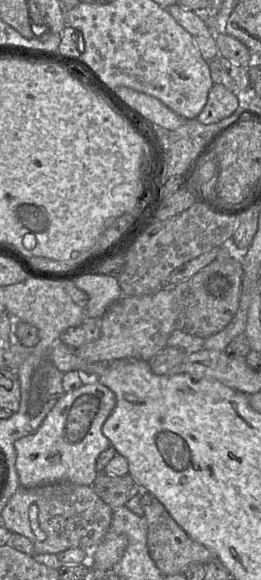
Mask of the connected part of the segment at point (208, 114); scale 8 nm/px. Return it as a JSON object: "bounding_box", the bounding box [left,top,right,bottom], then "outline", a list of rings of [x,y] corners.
{"bounding_box":[196,83,239,124],"outline":[[[214,83],[207,102],[196,120],[203,124],[212,124],[232,115],[239,107],[237,95],[221,84]]]}

